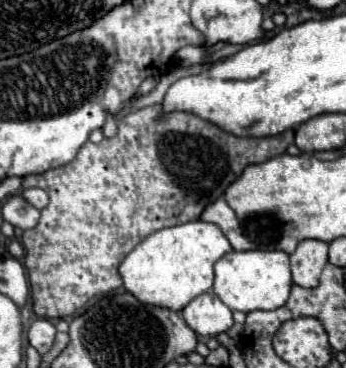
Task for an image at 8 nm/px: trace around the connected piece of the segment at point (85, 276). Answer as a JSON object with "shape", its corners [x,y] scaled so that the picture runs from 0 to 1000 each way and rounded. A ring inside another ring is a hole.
{"shape":[[[436,285],[436,291],[413,291],[413,296],[396,296],[396,302],[379,302],[367,307],[355,323],[338,329],[338,367],[321,372],[321,378],[298,378],[292,389],[246,389],[246,399],[234,399],[234,410],[223,416],[223,432],[211,432],[211,443],[188,448],[188,454],[165,454],[153,465],[130,465],[118,476],[78,476],[66,481],[66,514],[84,514],[84,508],[118,508],[136,519],[142,530],[142,557],[118,573],[118,595],[107,606],[107,617],[84,622],[84,628],[66,628],[66,677],[72,677],[72,731],[78,731],[78,747],[84,747],[84,774],[90,774],[90,813],[95,813],[95,845],[107,861],[124,861],[124,867],[182,867],[182,861],[205,861],[217,856],[223,840],[234,840],[257,813],[269,813],[275,802],[286,796],[315,796],[338,780],[350,780],[350,753],[344,753],[344,715],[361,704],[361,693],[396,671],[419,644],[431,644],[436,633],[448,633],[454,622],[471,622],[471,617],[506,617],[506,611],[523,611],[523,606],[546,606],[558,595],[569,595],[587,573],[592,557],[616,552],[627,535],[645,530],[645,519],[662,508],[662,497],[673,497],[714,448],[731,448],[731,443],[760,443],[766,432],[783,432],[783,427],[801,427],[801,421],[818,421],[829,394],[847,389],[847,356],[824,356],[812,367],[795,367],[795,372],[754,372],[754,378],[714,378],[714,372],[679,372],[668,361],[650,361],[645,351],[575,323],[569,313],[558,307],[523,307],[523,302],[506,302],[506,307],[488,307],[488,313],[471,313],[465,307],[465,285]]]}

